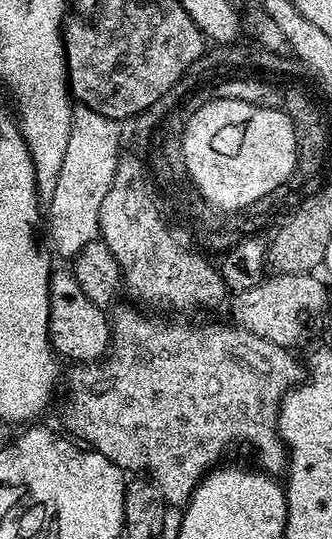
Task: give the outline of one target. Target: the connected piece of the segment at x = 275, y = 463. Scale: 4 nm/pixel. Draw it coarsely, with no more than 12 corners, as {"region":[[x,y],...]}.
{"region":[[126,305],[75,438],[182,507],[229,445],[285,470],[290,351]]}

